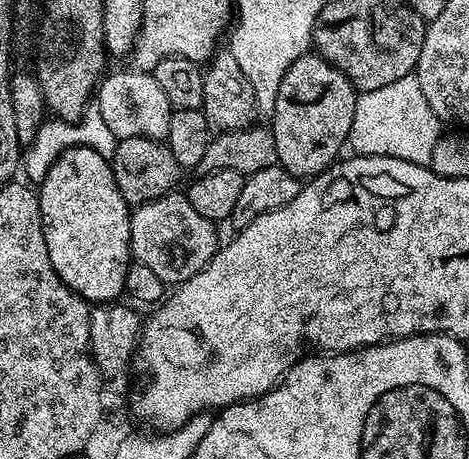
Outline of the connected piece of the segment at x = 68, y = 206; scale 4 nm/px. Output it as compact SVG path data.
M68 149L48 169L36 194L48 257L60 281L91 305L115 302L124 292L124 277L132 262L131 208L116 185L110 159L96 149Z

